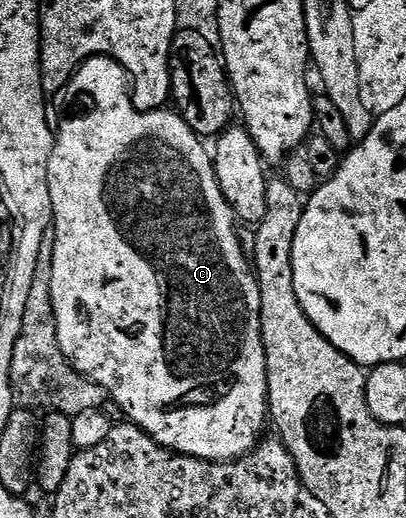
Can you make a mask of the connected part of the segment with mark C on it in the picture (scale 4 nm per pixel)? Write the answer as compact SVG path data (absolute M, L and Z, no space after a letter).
M90 57L83 62L71 75L71 81L67 84L65 98L67 105L75 109L72 113L64 112L59 119L59 128L55 130L55 146L53 155L49 159L49 199L53 203L53 232L55 242L53 243L53 275L51 276L51 294L53 295L53 311L57 315L57 343L61 343L61 351L65 359L78 373L83 373L91 381L96 381L101 387L105 387L108 398L115 400L124 409L126 420L132 425L138 425L144 433L148 433L158 445L164 445L173 453L182 453L185 457L198 457L200 461L233 461L240 457L247 456L252 449L256 448L260 440L259 432L263 429L263 424L269 421L269 406L267 403L267 360L265 359L265 347L263 346L263 336L261 335L261 291L259 290L259 279L255 275L252 262L243 254L243 245L239 242L239 233L235 230L237 218L235 212L229 207L225 195L219 186L219 180L215 174L215 162L212 154L205 146L204 138L194 133L185 123L185 119L179 116L178 112L170 108L150 109L141 112L135 108L131 102L132 88L126 71L118 65L111 57Z

